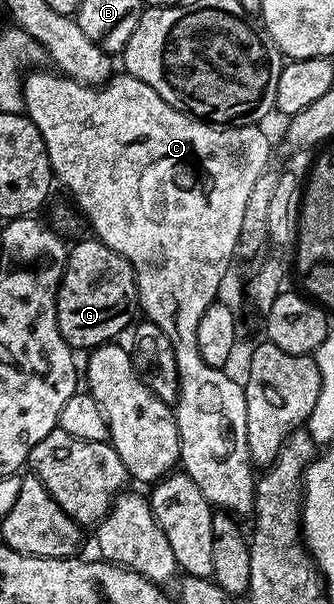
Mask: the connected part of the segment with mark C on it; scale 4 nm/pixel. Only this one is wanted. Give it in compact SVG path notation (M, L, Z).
M33 70L33 72L24 77L23 87L25 90L25 111L24 114L29 117L31 122L38 127L39 134L42 135L43 142L46 143L47 154L50 156L50 166L53 171L56 183L62 184L67 191L73 195L72 203L75 205L78 213L93 227L92 235L96 239L101 240L107 246L111 246L111 250L115 250L120 256L125 256L127 262L133 268L133 273L137 279L137 302L140 311L145 312L144 319L150 324L159 326L159 330L163 330L163 334L167 334L167 338L171 338L171 346L173 347L173 353L175 354L175 366L177 367L177 373L179 374L179 394L177 395L177 403L175 405L175 415L177 418L177 429L179 430L179 442L181 443L181 458L179 461L180 467L186 474L191 478L191 482L195 482L195 486L199 486L199 490L203 494L203 498L208 500L210 505L214 509L222 512L228 512L230 514L236 514L241 518L249 518L253 515L253 490L255 487L255 465L252 460L249 459L249 447L247 446L247 398L245 397L245 390L240 379L232 380L228 376L228 371L225 368L216 368L215 366L207 366L207 362L203 362L203 354L199 354L199 338L197 337L197 331L199 330L199 318L203 316L203 310L207 310L207 306L211 306L218 299L217 291L221 288L221 283L225 280L225 275L229 272L229 263L233 260L233 255L237 252L237 244L242 243L241 231L243 230L243 214L247 210L247 200L250 197L251 190L254 189L255 181L263 174L265 168L270 167L271 160L269 160L269 140L265 137L265 132L261 129L261 126L257 124L234 124L232 126L222 126L212 122L206 122L197 119L195 116L189 115L187 112L180 112L172 108L167 102L163 102L163 98L159 98L159 94L155 94L155 90L151 86L147 86L147 82L139 82L139 78L130 76L128 74L113 74L108 83L102 84L100 87L93 87L89 84L80 84L79 81L69 79L68 76L62 75L57 70L51 70L51 72L37 72L41 70Z

